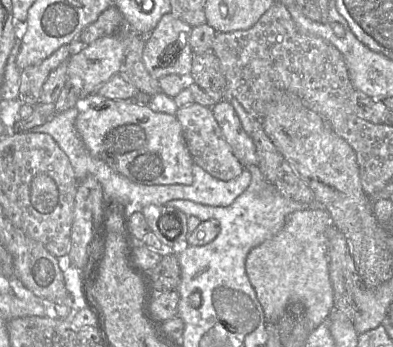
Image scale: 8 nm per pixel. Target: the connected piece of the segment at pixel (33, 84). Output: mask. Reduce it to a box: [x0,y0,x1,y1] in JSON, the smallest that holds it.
[18,44,70,106]

